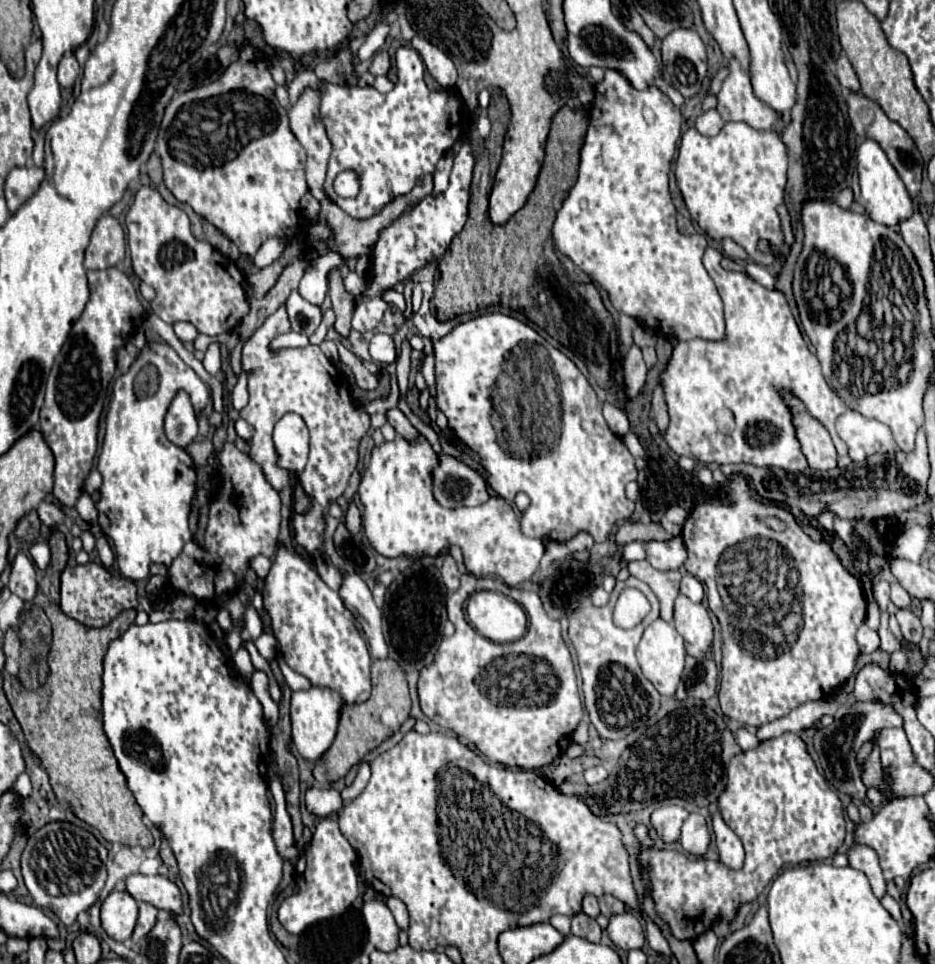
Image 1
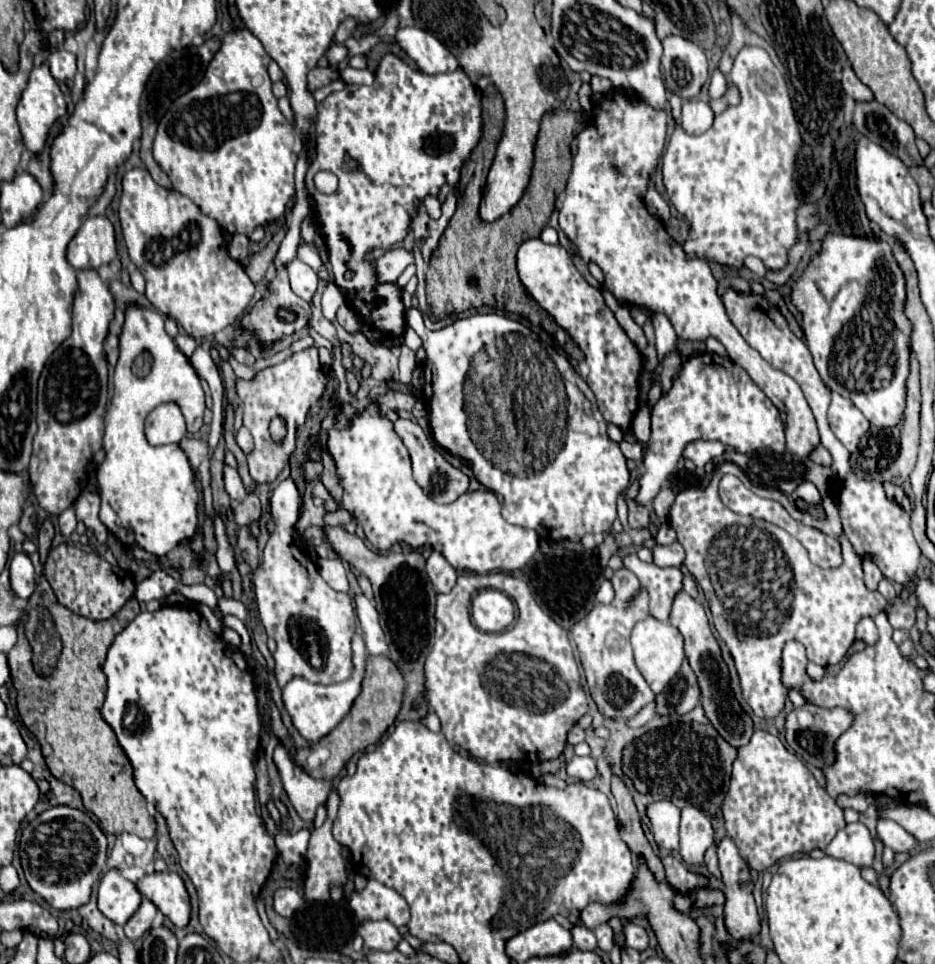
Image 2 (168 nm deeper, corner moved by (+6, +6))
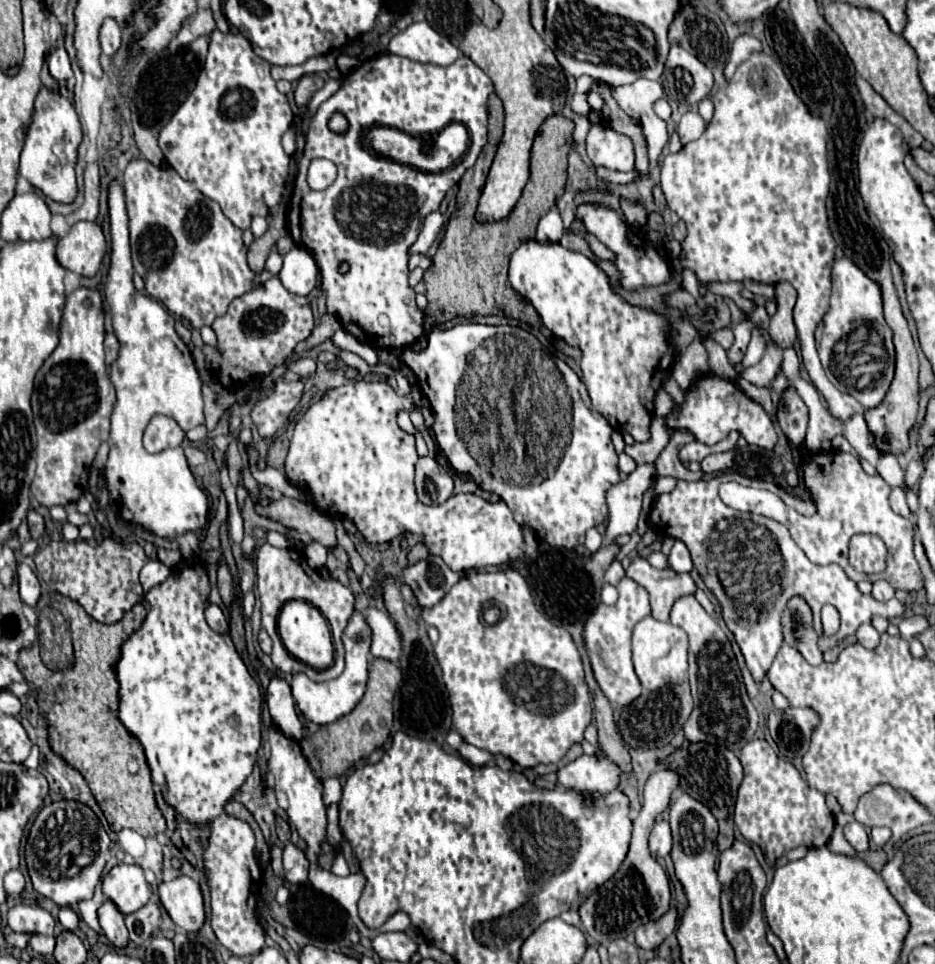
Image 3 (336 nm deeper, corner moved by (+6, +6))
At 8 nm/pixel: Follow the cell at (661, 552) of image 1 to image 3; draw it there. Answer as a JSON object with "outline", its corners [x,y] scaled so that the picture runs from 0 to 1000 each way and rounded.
{"outline":[[[721,561],[721,567],[719,567],[719,574],[714,578],[714,586],[723,592],[723,594],[738,594],[742,584],[738,580],[738,572],[736,567],[729,563],[729,561]]]}

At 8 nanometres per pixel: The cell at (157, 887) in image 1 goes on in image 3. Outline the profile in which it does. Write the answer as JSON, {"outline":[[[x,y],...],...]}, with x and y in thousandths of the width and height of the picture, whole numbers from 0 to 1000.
{"outline":[[[193,908],[186,914],[175,914],[169,920],[169,928],[175,943],[193,964],[199,968],[212,968],[216,964],[220,953],[218,933],[214,918],[207,912]]]}

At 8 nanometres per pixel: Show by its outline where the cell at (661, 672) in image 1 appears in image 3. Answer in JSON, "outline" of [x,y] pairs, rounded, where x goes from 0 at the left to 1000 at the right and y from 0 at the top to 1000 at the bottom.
{"outline":[[[691,640],[678,650],[676,686],[678,686],[678,696],[689,715],[699,717],[710,711],[727,711],[729,706],[734,706],[734,696],[736,696],[734,682],[736,682],[736,661],[727,650],[702,644],[699,640]]]}

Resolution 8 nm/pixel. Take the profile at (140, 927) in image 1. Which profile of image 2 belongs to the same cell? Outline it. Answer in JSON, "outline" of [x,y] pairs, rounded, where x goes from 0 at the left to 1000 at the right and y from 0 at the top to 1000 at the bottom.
{"outline":[[[154,930],[152,937],[150,937],[150,941],[148,941],[148,945],[145,945],[145,947],[137,953],[137,957],[133,960],[135,972],[141,974],[141,976],[150,974],[150,972],[160,964],[160,960],[163,960],[167,947],[169,947],[167,939],[165,939],[160,933]]]}

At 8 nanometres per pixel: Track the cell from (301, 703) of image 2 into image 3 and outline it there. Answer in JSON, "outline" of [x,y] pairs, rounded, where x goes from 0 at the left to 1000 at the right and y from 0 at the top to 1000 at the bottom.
{"outline":[[[379,632],[376,640],[372,642],[372,648],[366,657],[366,667],[368,667],[368,675],[370,675],[370,694],[366,696],[366,700],[355,706],[344,706],[344,709],[334,706],[325,698],[317,698],[312,702],[312,706],[310,706],[312,721],[327,748],[338,750],[338,752],[351,752],[351,750],[357,750],[359,746],[372,742],[381,733],[381,729],[387,725],[387,721],[391,717],[396,665],[398,665],[398,655],[394,652],[394,644],[391,644],[389,636]]]}

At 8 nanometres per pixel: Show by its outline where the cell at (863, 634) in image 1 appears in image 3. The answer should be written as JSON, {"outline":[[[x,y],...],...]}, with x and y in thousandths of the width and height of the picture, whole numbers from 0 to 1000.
{"outline":[[[930,646],[920,648],[920,652],[916,655],[916,661],[918,661],[918,667],[924,669],[926,673],[935,673],[941,667],[941,657]]]}

